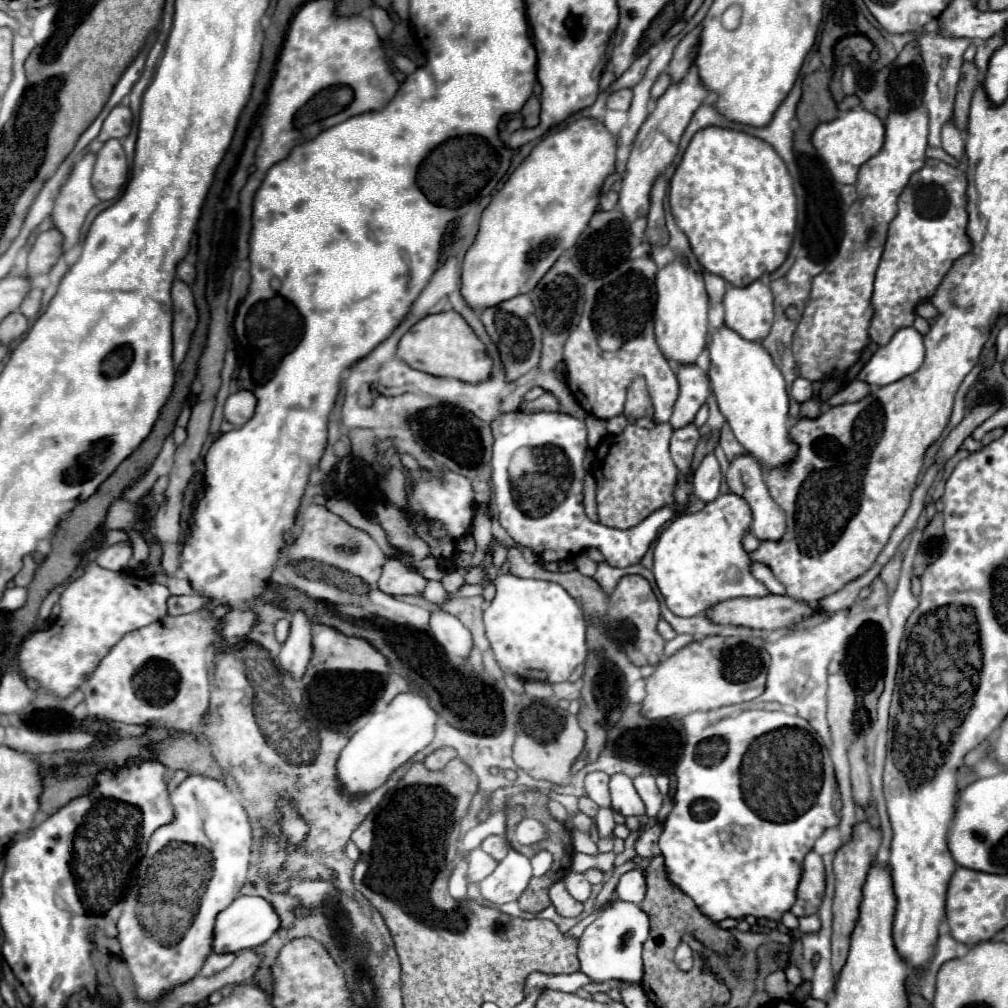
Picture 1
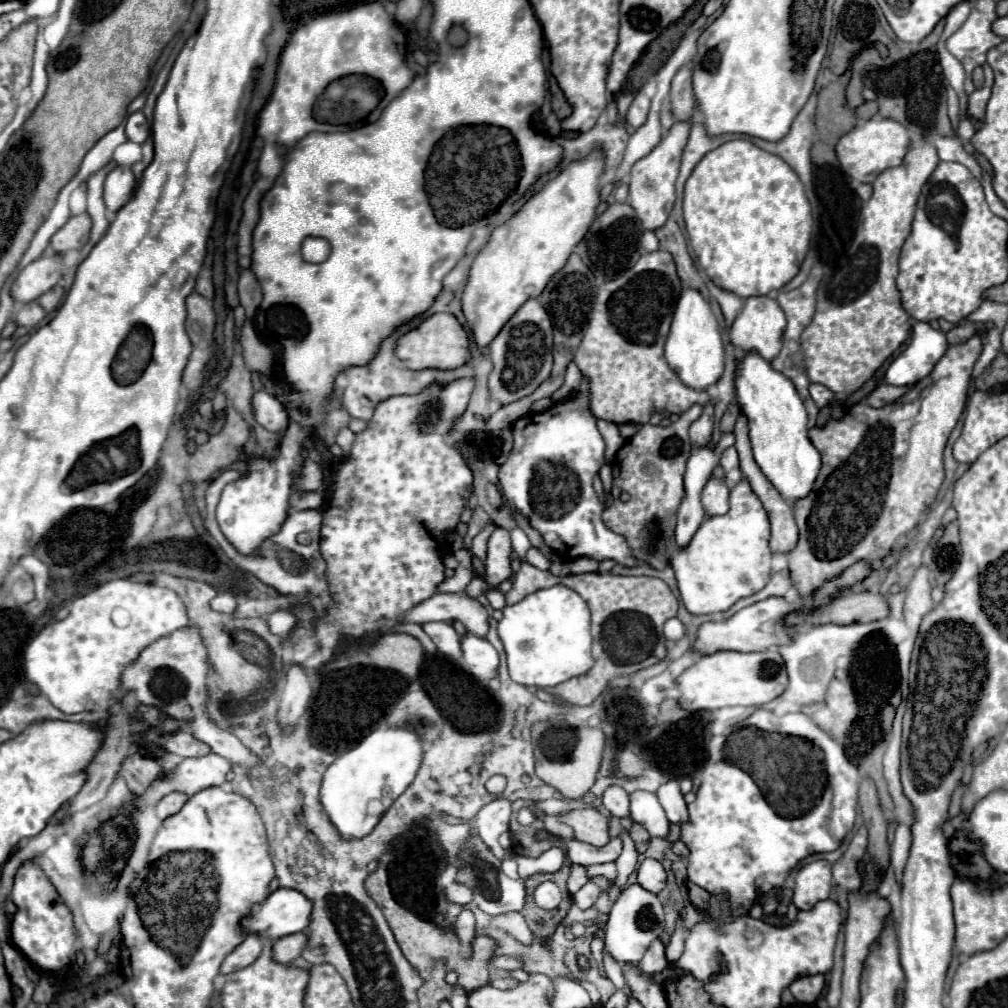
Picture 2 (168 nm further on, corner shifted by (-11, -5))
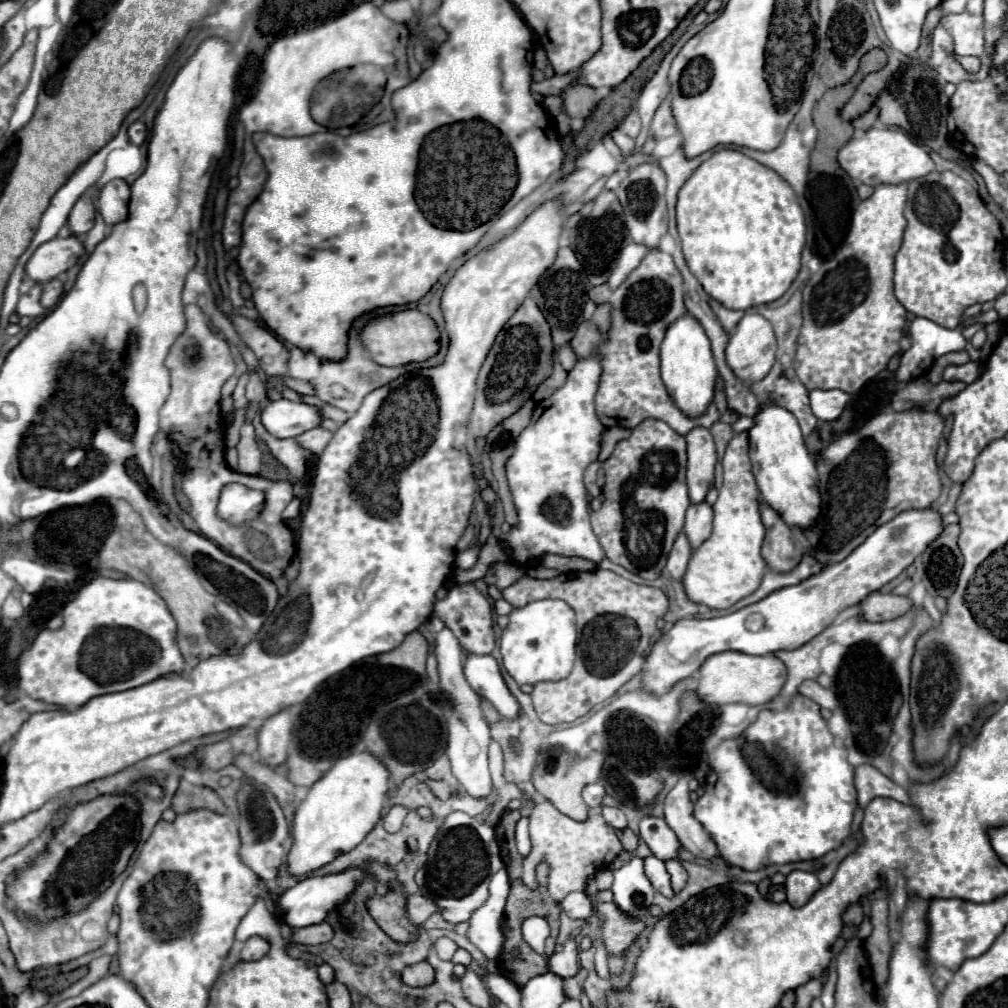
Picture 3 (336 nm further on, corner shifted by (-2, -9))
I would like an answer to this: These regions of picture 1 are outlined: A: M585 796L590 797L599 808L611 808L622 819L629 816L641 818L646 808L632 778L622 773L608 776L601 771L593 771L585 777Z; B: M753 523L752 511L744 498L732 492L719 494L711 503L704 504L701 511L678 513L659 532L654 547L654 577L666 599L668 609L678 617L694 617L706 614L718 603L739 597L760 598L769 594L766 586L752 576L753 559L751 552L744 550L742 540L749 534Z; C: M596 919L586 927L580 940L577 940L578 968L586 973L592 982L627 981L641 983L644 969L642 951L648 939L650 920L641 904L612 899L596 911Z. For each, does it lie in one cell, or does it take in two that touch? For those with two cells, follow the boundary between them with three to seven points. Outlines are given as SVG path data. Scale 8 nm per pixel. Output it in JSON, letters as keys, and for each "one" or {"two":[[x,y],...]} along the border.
{"A":{"two":[[610,776],[608,791],[611,807]]},"B":"one","C":"one"}

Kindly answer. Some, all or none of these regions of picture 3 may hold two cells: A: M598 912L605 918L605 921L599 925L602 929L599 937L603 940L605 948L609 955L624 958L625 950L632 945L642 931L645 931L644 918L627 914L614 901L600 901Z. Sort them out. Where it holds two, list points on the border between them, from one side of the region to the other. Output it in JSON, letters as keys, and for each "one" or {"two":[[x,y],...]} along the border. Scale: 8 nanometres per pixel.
{"A":"one"}

